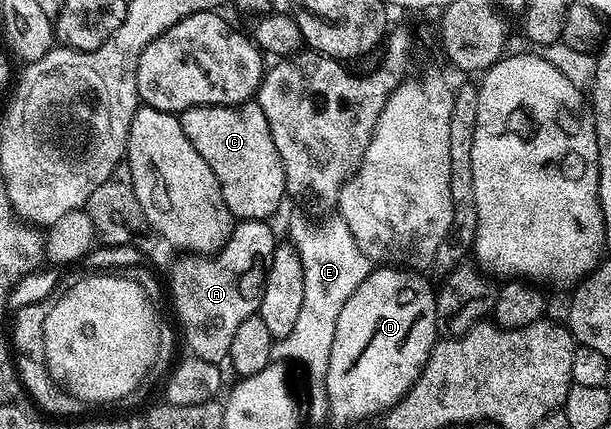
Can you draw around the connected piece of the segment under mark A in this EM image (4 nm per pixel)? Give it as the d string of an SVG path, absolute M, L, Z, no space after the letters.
M243 220L232 229L229 240L215 254L179 256L171 266L171 298L175 301L175 314L183 325L187 346L192 355L201 360L222 363L227 358L229 344L233 344L233 332L237 332L245 320L259 313L263 285L267 280L267 265L275 252L277 239L263 220Z

